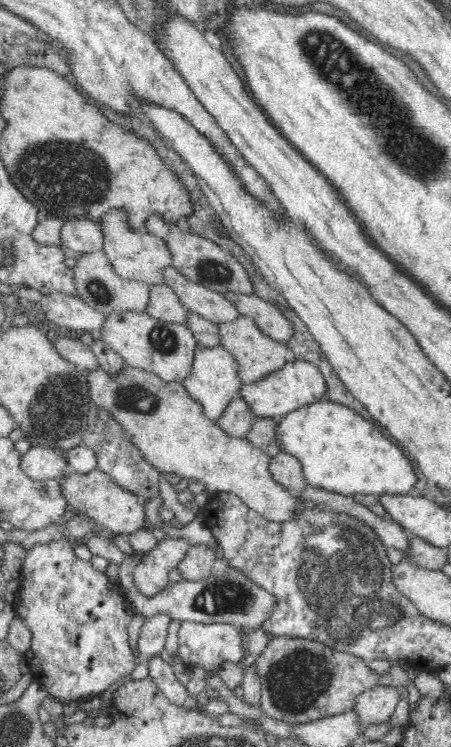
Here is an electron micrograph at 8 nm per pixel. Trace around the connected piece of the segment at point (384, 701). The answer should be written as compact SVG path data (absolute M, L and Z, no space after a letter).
M375 685L355 698L353 712L364 728L369 724L388 721L404 694L396 686Z

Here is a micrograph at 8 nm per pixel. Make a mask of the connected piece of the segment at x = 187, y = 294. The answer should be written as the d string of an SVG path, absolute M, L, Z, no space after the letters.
M172 265L166 267L160 279L170 288L185 308L216 323L225 323L239 318L236 307L223 295L198 283L192 282L179 273Z

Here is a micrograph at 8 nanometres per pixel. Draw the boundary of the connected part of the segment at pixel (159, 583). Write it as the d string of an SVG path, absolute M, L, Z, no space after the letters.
M165 538L156 548L144 553L142 562L134 568L134 586L144 596L158 594L170 584L169 573L176 563L186 558L190 543L183 538Z

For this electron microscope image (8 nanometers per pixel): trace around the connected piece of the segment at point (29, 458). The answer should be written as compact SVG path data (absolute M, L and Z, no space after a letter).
M31 447L19 459L22 474L34 480L58 480L67 473L67 463L57 450L45 447Z

